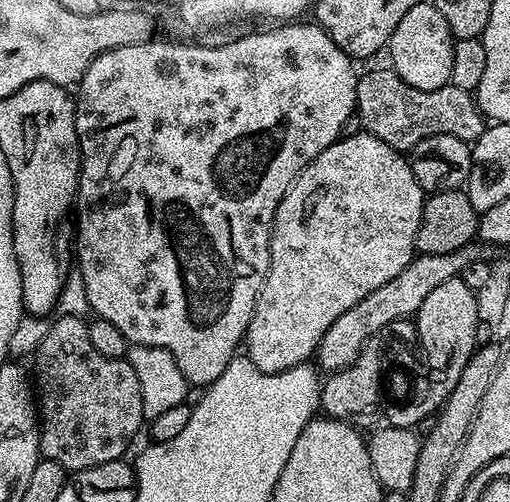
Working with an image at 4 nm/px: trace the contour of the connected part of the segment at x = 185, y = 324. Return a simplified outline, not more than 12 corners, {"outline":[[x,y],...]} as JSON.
{"outline":[[311,20],[77,84],[90,313],[236,357],[296,176],[355,114]]}

